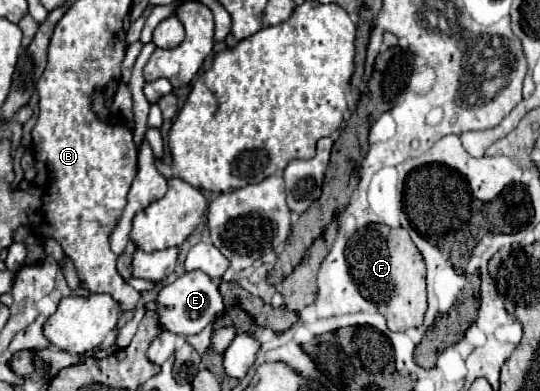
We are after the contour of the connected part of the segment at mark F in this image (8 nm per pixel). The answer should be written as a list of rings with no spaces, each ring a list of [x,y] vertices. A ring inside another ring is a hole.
[[[384,224],[360,228],[348,240],[346,262],[360,294],[378,306],[392,332],[404,332],[422,324],[426,312],[426,268],[422,254],[404,228],[390,228]]]

